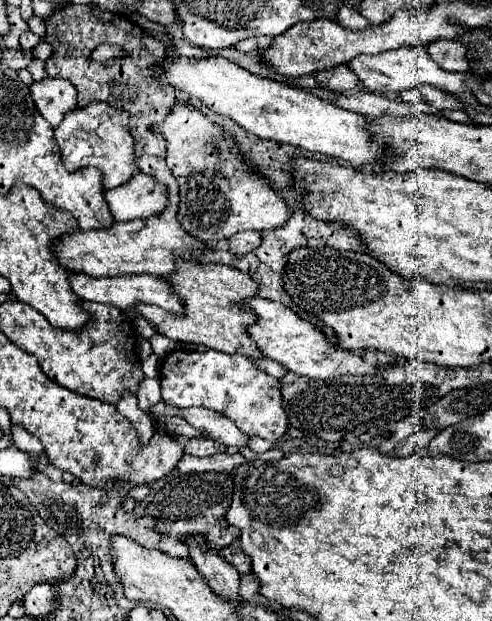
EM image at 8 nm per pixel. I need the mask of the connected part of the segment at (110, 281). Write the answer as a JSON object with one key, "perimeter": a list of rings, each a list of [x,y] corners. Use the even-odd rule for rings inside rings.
{"perimeter":[[[73,274],[71,288],[87,302],[111,304],[121,310],[135,308],[137,304],[155,304],[155,306],[161,306],[163,310],[173,312],[173,314],[185,312],[181,298],[173,292],[169,282],[163,280],[161,276],[153,276],[153,274],[133,274],[133,276],[117,276],[117,278],[91,278],[87,274]]]}

